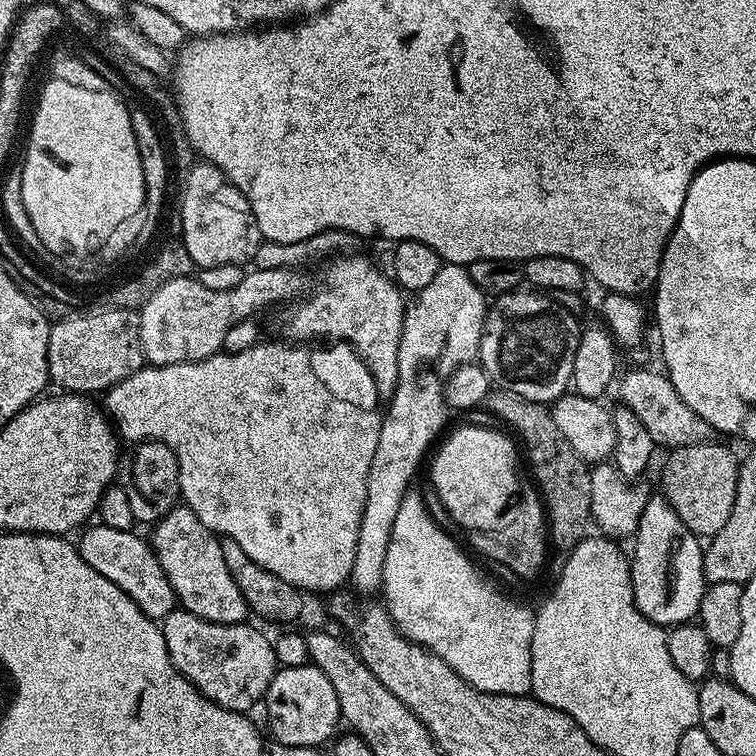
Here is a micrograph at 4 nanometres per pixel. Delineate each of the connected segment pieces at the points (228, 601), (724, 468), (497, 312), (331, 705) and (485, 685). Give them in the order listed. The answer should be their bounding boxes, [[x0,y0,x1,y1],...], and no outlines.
[[150,506,250,624],[660,444,740,538],[478,290,582,406],[263,662,342,750],[382,490,533,696]]

